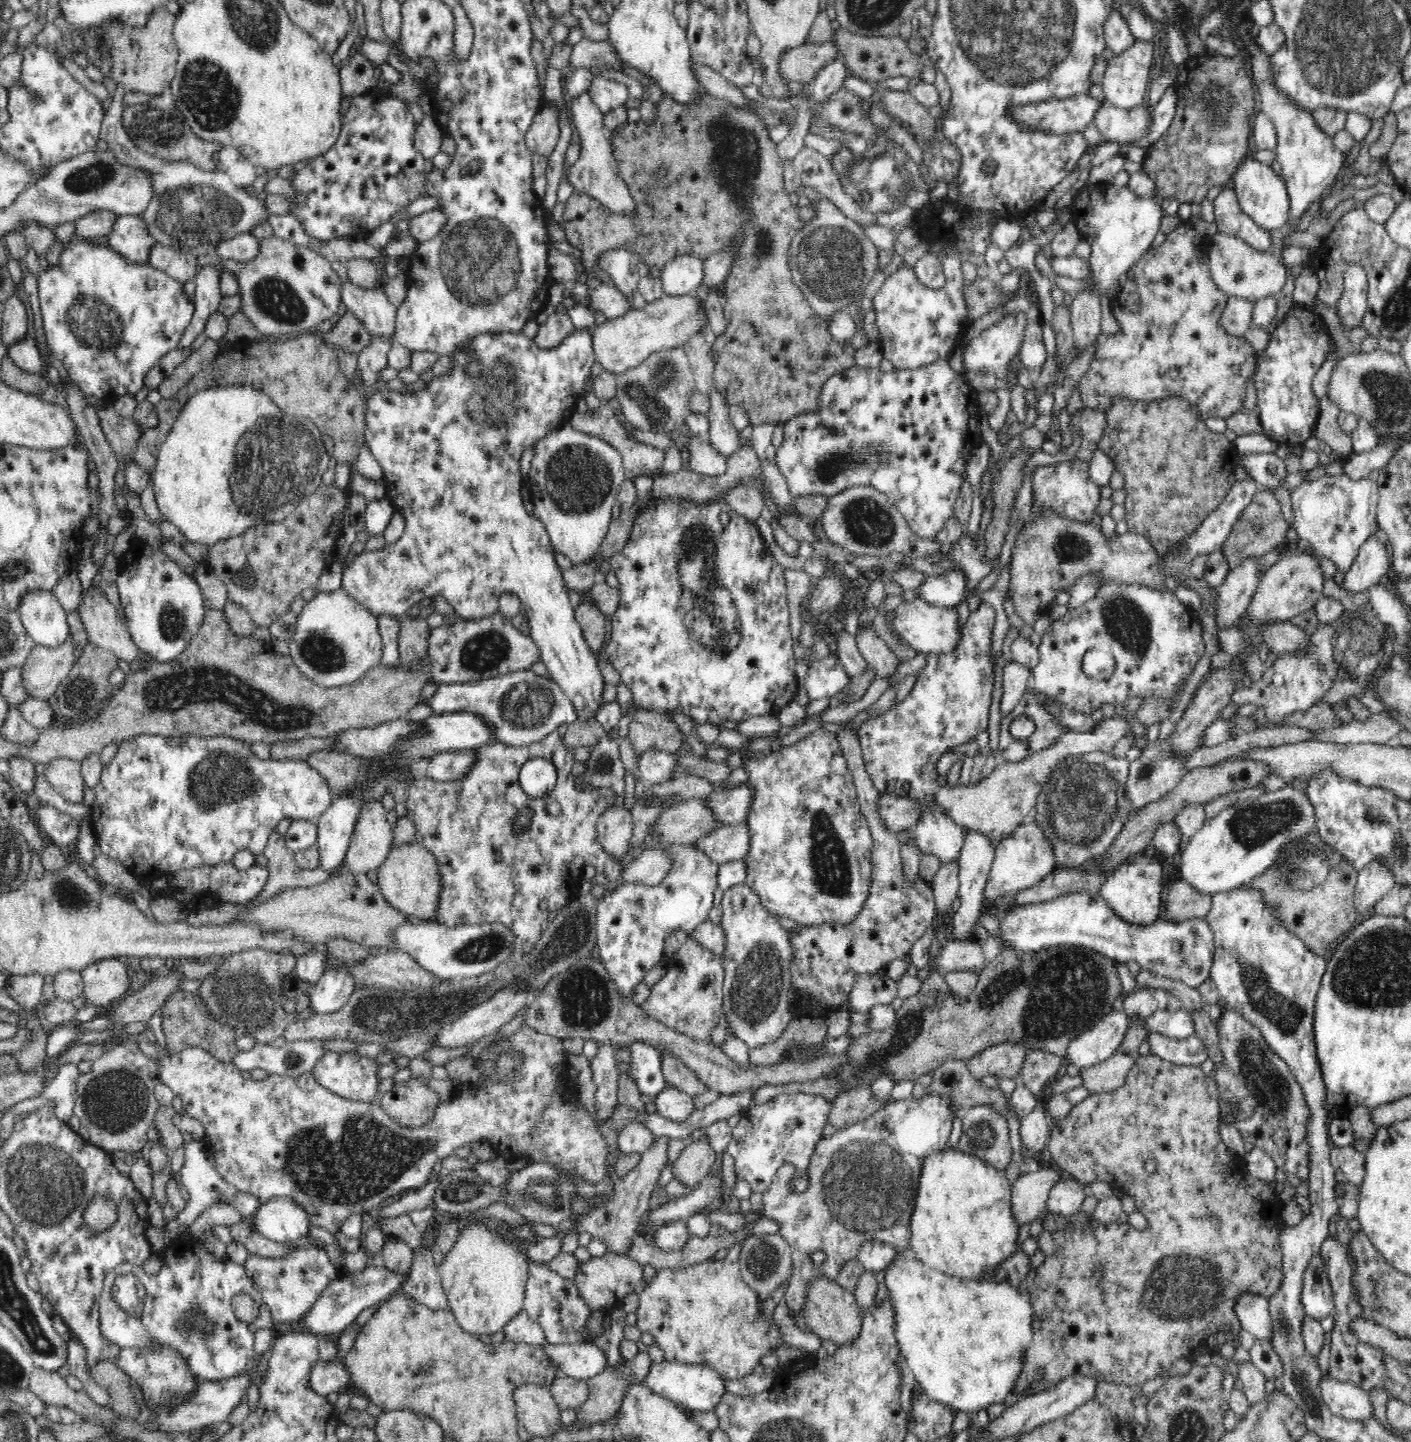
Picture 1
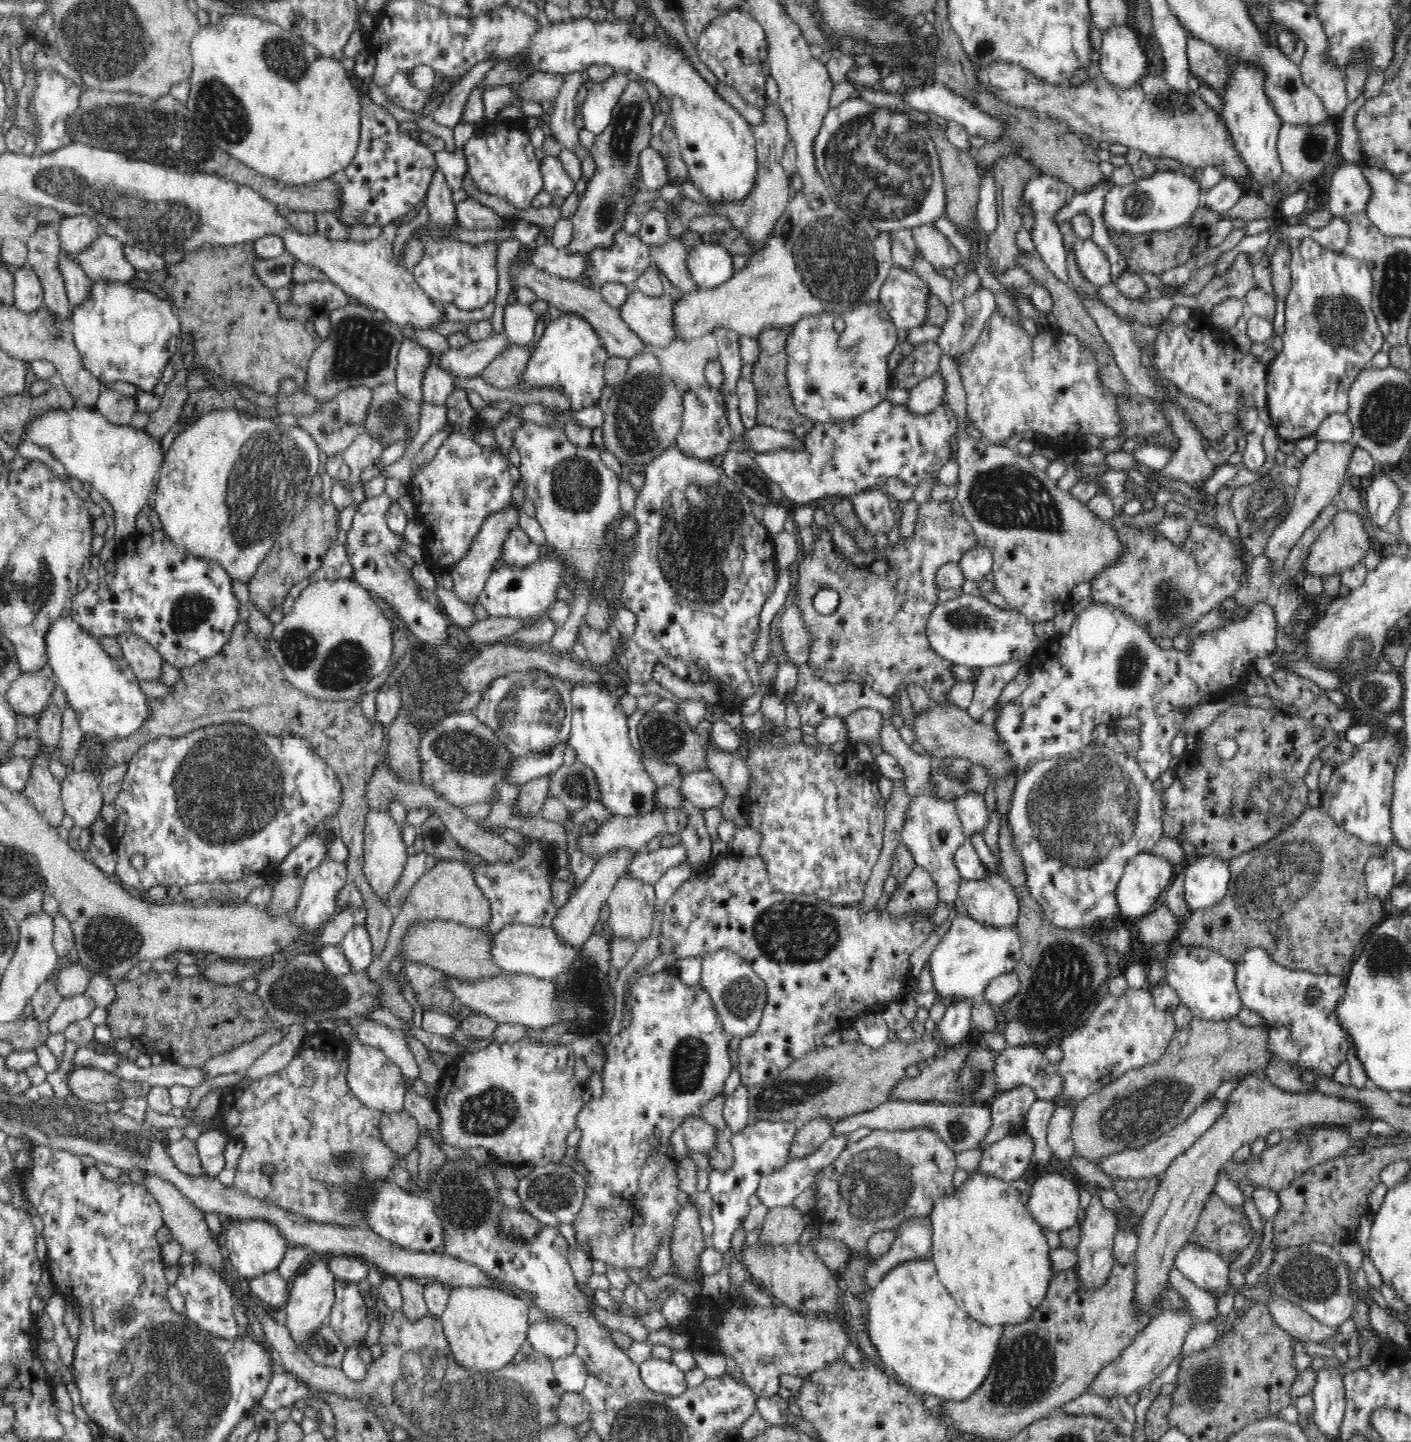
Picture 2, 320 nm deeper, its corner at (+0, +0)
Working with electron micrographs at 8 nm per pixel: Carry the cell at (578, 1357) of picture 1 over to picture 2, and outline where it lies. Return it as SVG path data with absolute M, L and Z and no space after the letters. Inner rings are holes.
M576 1354L552 1361L553 1373L563 1390L580 1393L585 1387L588 1374L585 1362Z

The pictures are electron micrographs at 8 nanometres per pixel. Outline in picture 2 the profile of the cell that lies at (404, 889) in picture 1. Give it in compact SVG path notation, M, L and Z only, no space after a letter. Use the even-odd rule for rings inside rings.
M440 860L430 872L426 872L422 878L418 878L416 884L405 893L402 905L395 910L392 926L388 931L386 947L380 956L373 956L370 966L366 970L368 979L378 980L383 974L384 968L399 952L405 934L412 924L422 923L423 919L439 919L464 925L473 929L483 929L489 920L488 900L481 896L480 888L477 888L473 880L472 872L463 862Z

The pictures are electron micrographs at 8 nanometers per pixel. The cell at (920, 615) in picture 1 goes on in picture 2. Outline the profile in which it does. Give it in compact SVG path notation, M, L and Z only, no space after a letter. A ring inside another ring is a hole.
M963 593L956 598L943 603L936 603L933 610L925 618L925 636L930 646L938 655L953 665L963 665L968 668L987 668L1003 666L1004 664L1020 661L1028 663L1039 648L1041 639L1036 635L1033 623L1024 615L1010 607L998 607L983 597Z

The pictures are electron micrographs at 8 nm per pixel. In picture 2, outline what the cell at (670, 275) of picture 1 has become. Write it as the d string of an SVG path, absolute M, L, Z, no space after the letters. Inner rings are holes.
M701 243L688 251L687 268L698 286L712 288L732 278L732 258L725 243Z

